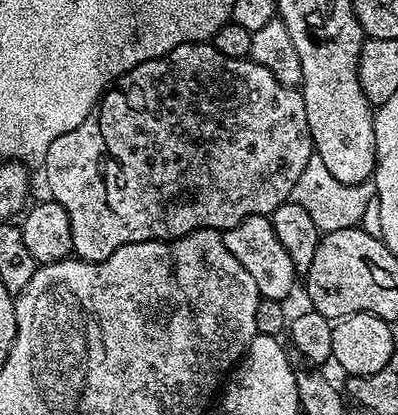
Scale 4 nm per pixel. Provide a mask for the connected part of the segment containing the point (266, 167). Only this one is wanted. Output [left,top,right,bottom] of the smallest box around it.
[43,42,313,261]

